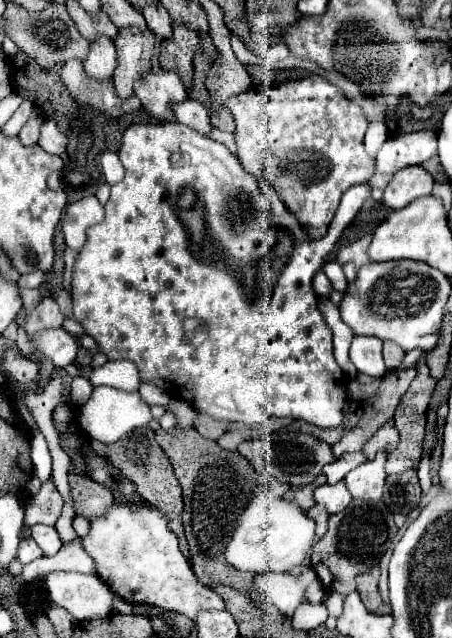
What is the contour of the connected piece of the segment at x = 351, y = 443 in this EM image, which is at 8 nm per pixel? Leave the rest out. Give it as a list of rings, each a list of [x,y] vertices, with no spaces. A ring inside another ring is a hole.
[[[404,369],[396,371],[386,377],[380,391],[364,401],[364,415],[358,421],[354,429],[350,429],[336,445],[332,445],[334,457],[342,457],[344,453],[356,453],[362,451],[364,443],[386,423],[394,417],[394,411],[400,403],[400,397],[410,387],[412,379],[416,377],[416,369]]]

